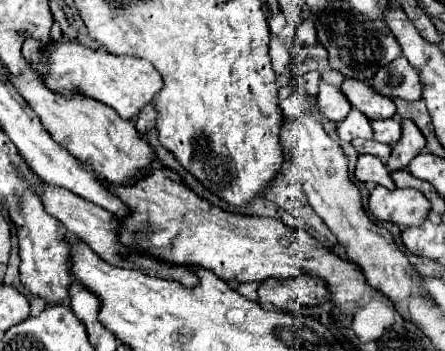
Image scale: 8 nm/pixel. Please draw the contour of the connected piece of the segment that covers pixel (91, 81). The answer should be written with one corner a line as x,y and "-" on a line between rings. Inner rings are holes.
25,38
21,52
25,60
33,66
33,70
39,72
41,80
49,90
61,96
89,96
97,102
111,106
125,120
133,120
133,116
137,116
137,110
149,104
153,96
161,90
161,76
147,60
141,58
115,56
111,52
103,54
71,40
39,42
35,38

